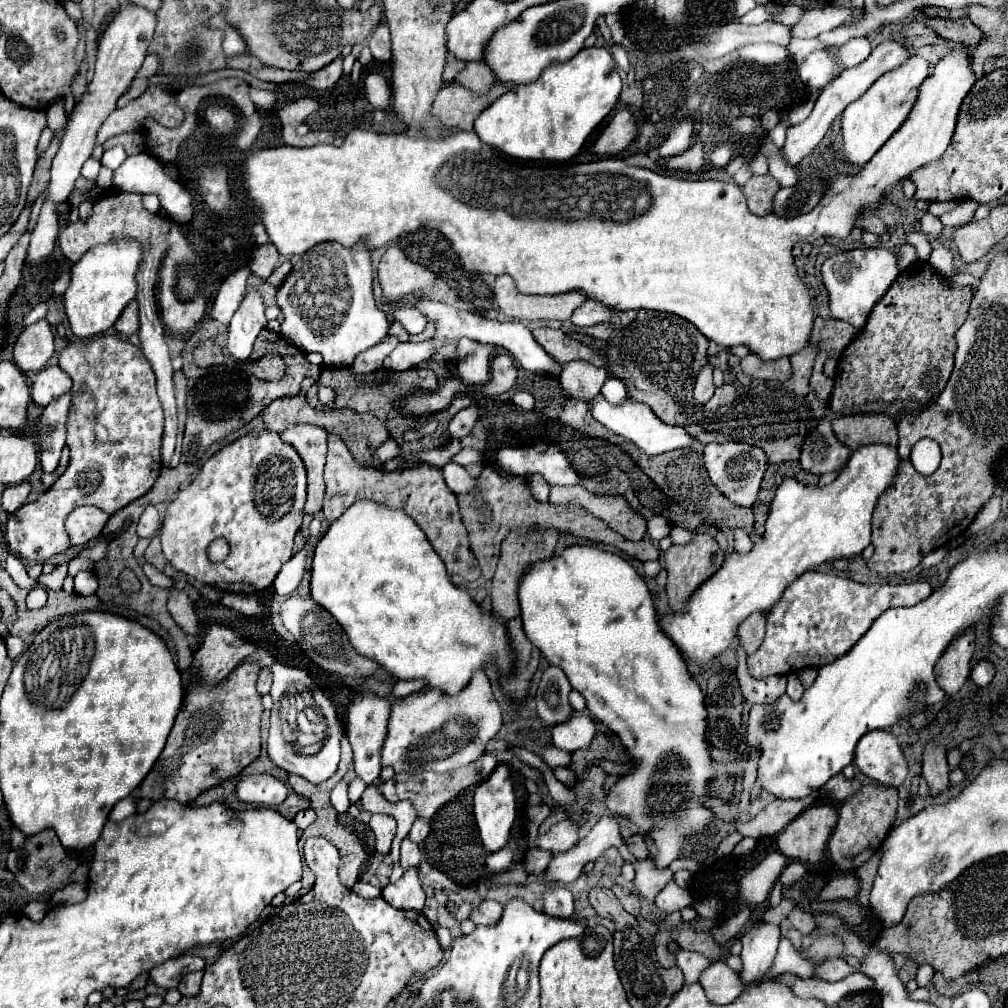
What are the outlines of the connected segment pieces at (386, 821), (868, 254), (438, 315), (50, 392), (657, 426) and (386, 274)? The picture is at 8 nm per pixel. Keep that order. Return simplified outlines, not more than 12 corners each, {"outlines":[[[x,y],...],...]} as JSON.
{"outlines":[[[373,814],[369,820],[377,850],[387,854],[393,834],[393,818]],[[889,248],[827,258],[831,316],[863,328],[899,274]],[[433,300],[417,308],[437,342],[463,336],[505,348],[529,372],[561,368],[523,322],[499,322]],[[39,372],[31,398],[47,406],[71,388],[65,372]],[[631,398],[587,400],[607,430],[645,454],[691,446],[681,426],[661,422]],[[387,248],[377,268],[391,304],[429,290],[437,276]]]}

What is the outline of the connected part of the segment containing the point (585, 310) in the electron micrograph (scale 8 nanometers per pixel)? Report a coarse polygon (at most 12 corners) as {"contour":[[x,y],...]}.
{"contour":[[587,300],[571,322],[575,326],[595,326],[609,322],[615,310]]}

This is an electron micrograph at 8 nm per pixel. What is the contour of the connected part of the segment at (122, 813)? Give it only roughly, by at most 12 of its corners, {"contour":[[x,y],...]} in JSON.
{"contour":[[131,796],[113,806],[109,820],[121,822],[135,812]]}

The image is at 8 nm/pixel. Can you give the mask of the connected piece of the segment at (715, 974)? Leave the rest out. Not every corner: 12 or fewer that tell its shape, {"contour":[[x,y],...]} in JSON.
{"contour":[[724,962],[699,978],[707,998],[729,1004],[741,994],[741,980]]}

